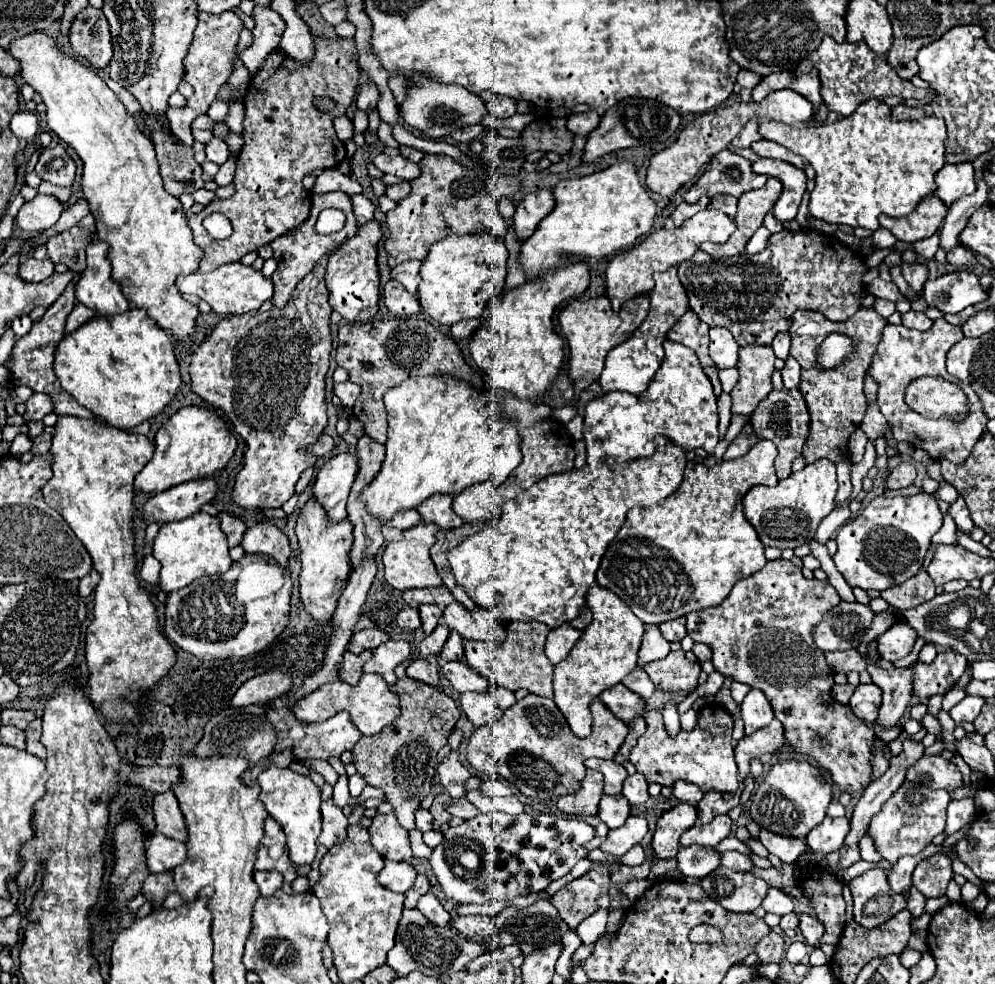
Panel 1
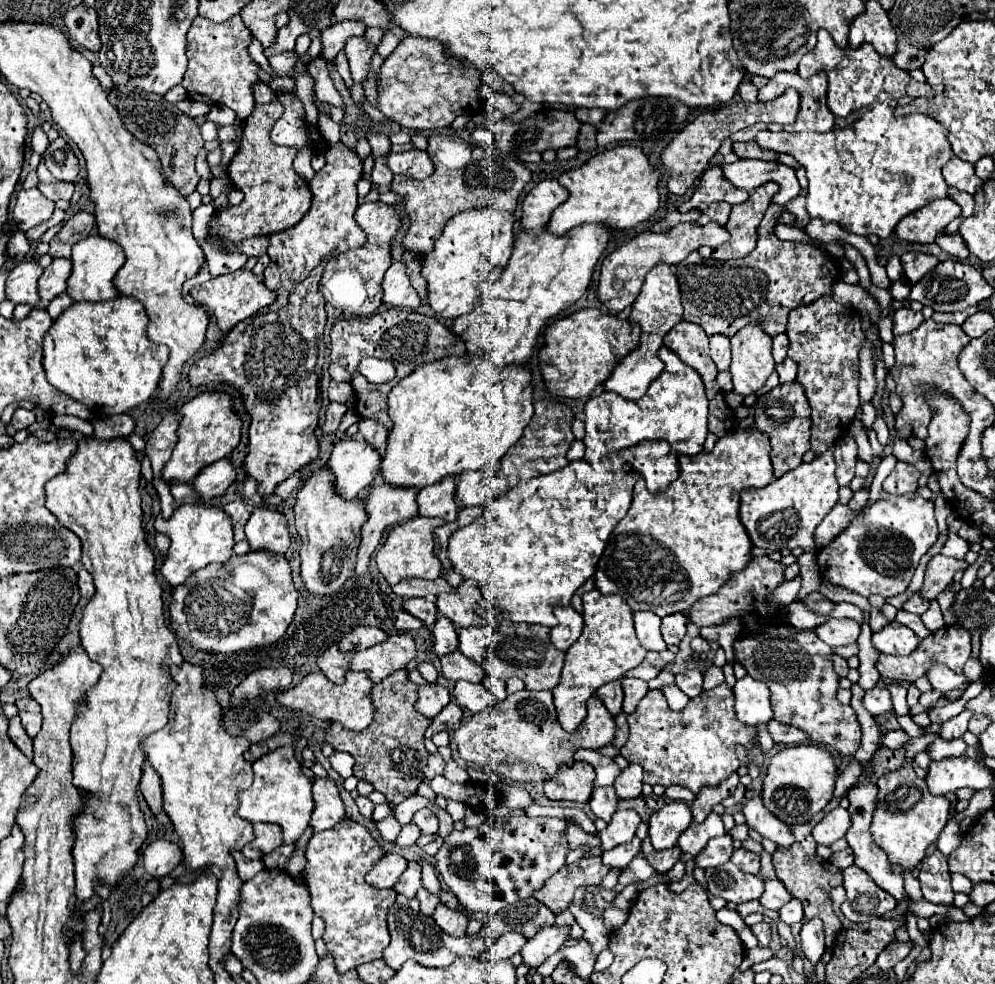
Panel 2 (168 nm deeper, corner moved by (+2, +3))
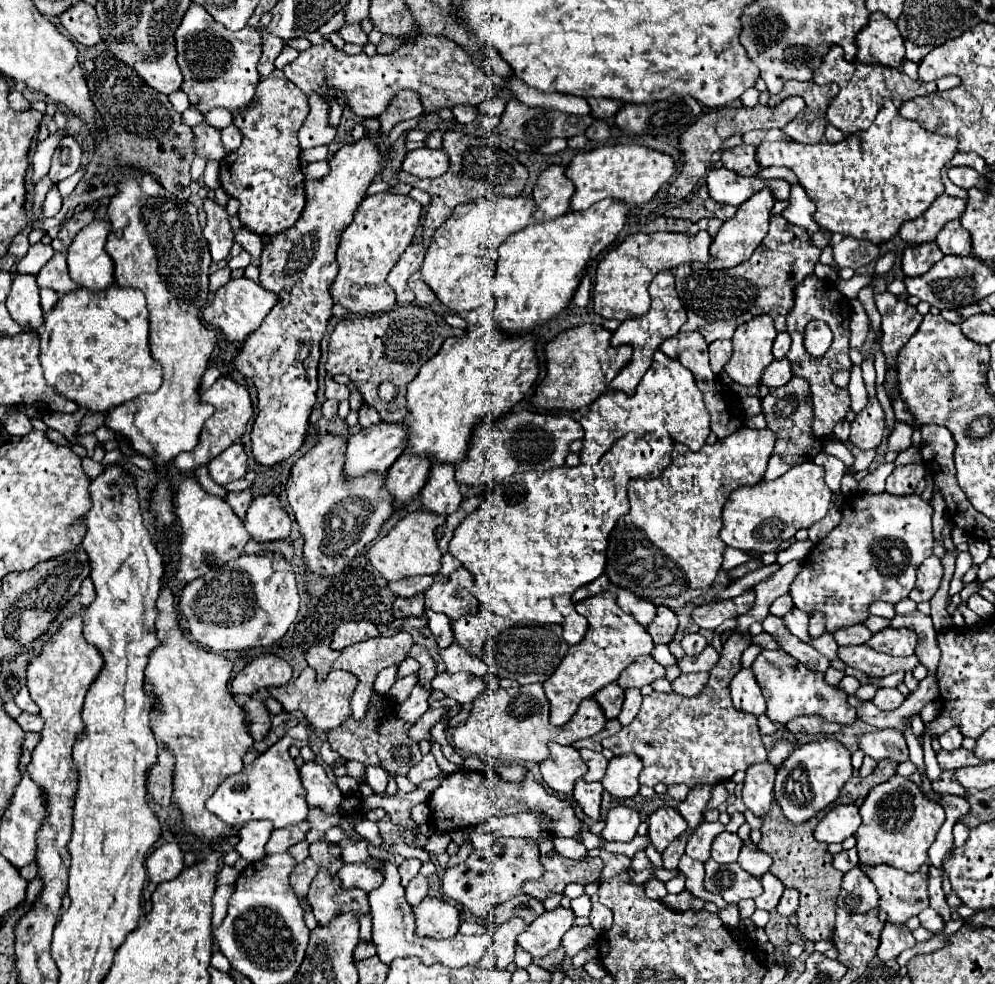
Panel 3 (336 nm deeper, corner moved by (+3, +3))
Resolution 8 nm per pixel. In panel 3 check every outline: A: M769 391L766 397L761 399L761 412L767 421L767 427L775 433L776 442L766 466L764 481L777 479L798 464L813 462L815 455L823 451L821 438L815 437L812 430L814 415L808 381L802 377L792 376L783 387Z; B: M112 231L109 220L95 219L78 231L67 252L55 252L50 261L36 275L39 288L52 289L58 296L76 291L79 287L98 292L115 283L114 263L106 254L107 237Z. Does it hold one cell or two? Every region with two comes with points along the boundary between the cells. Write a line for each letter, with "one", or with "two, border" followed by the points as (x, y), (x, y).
A: one
B: two, border (67, 252), (66, 265), (68, 274), (79, 286)

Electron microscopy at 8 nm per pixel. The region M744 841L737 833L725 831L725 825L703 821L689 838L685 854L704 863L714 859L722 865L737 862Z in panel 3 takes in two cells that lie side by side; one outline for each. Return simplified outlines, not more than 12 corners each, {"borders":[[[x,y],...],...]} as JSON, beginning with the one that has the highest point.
{"borders":[[[703,821],[689,838],[685,854],[704,863],[725,825]],[[725,831],[714,838],[711,859],[737,862],[744,841]]]}

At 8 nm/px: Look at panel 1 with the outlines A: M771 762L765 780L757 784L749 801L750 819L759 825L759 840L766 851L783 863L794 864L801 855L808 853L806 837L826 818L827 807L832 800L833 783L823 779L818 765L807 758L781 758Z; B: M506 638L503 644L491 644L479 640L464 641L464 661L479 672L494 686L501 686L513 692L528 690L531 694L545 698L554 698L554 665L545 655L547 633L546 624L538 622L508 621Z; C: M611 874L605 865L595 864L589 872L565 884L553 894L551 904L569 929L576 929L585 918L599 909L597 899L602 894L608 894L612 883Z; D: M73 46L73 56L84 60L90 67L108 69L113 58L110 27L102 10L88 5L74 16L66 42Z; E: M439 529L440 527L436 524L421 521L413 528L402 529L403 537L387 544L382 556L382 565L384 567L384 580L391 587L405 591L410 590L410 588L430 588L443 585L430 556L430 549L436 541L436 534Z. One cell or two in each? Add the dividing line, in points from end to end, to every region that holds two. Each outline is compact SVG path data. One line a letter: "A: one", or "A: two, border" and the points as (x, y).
A: two, border (761, 827), (767, 827), (780, 835), (805, 839)
B: one
C: one
D: one
E: one

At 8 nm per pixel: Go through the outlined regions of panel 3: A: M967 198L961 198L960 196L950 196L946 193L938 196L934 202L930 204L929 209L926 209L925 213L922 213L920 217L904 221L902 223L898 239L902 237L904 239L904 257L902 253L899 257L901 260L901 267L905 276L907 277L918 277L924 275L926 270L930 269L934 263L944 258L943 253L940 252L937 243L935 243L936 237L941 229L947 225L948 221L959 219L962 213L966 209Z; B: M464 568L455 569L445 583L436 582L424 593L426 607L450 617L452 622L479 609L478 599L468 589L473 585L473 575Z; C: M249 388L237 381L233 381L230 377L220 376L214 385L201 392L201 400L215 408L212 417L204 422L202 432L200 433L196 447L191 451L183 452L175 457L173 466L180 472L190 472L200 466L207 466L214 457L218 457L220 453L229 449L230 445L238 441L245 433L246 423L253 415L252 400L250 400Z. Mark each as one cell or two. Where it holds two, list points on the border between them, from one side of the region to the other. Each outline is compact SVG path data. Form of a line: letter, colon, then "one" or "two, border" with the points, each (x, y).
A: two, border (934, 241), (919, 243), (904, 245)
B: one
C: one

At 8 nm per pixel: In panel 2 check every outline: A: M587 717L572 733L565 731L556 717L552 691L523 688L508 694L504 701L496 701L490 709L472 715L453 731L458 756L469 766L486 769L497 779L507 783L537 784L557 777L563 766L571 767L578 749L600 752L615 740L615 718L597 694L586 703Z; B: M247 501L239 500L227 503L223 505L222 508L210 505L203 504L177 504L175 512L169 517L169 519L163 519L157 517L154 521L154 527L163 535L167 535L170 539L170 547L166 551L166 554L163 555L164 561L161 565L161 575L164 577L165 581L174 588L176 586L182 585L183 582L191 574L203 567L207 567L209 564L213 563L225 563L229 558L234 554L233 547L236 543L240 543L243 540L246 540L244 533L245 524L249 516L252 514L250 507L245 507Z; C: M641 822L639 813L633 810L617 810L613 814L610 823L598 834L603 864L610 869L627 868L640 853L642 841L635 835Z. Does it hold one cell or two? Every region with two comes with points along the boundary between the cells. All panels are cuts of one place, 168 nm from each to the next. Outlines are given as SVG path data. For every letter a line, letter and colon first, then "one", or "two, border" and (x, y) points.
A: one
B: two, border (222, 508), (230, 519), (233, 531), (232, 538), (236, 542)
C: two, border (635, 837), (618, 845), (602, 851)

